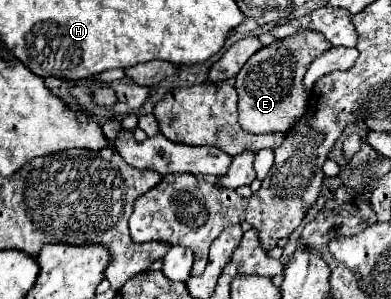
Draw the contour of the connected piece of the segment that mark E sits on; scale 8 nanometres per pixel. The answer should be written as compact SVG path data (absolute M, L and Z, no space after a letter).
M302 29L286 39L258 49L258 53L254 53L250 61L246 61L236 77L236 89L240 97L240 127L248 133L286 133L288 129L292 129L298 117L306 113L308 105L308 93L302 85L304 73L308 71L310 63L330 47L332 45L322 37L322 33L316 33L314 29Z

